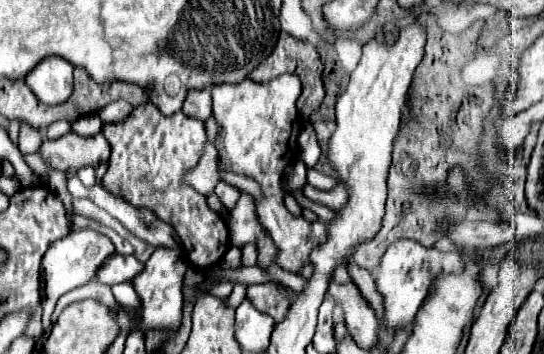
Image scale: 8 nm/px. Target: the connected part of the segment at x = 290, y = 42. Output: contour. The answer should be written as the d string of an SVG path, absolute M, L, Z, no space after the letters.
M286 32L280 34L278 38L278 44L274 48L274 52L254 70L250 72L250 80L254 82L270 82L272 78L276 76L282 76L282 74L296 74L302 82L302 98L298 98L298 112L302 118L308 118L314 110L318 110L318 106L322 104L322 98L324 98L324 86L322 86L322 62L320 62L320 56L316 52L316 48L306 42L306 40L298 40Z

